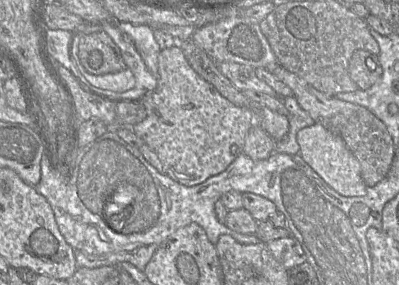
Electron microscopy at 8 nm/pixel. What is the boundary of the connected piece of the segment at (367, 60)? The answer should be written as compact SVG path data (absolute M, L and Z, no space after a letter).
M361 49L356 50L349 60L348 73L359 89L369 89L382 75L378 55Z

